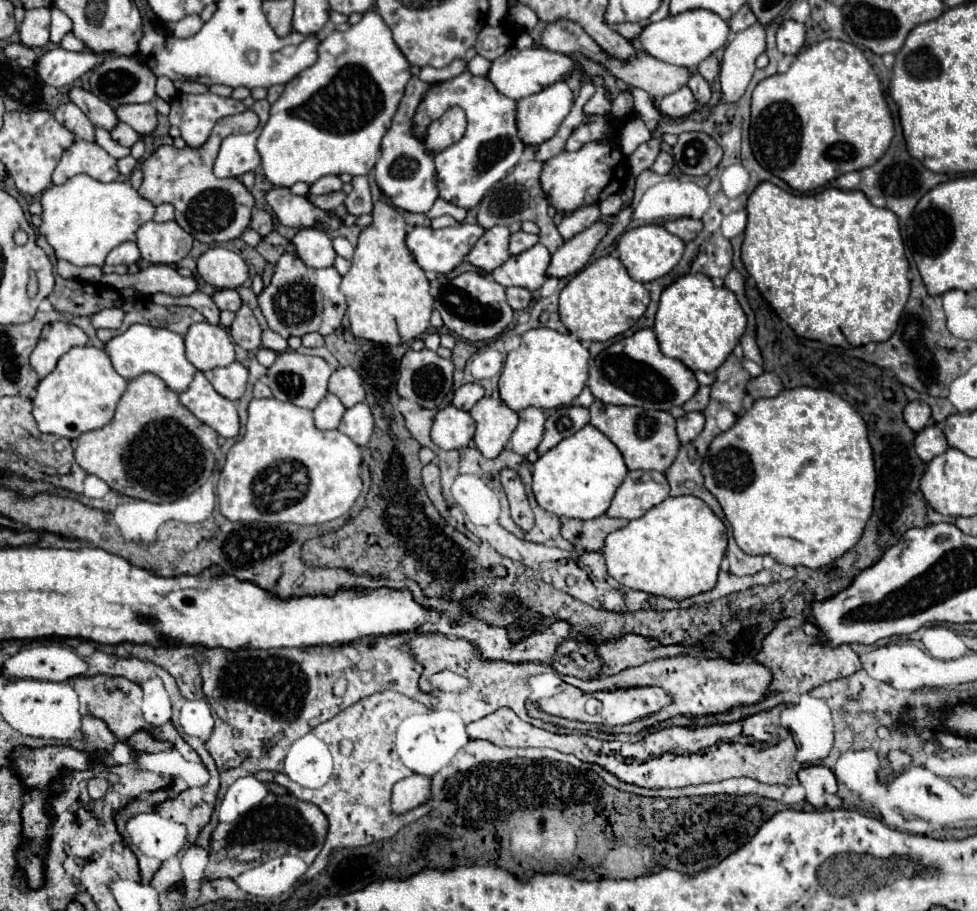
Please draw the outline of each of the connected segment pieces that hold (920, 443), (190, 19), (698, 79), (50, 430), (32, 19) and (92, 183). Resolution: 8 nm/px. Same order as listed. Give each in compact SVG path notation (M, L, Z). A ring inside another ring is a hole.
M936 424L926 426L922 432L918 432L916 436L916 454L920 454L922 462L930 462L934 456L944 454L948 450L948 442L946 436L942 432L942 428L934 428Z
M190 14L190 16L182 18L180 22L176 22L176 24L172 26L172 34L178 36L178 38L188 38L188 36L196 34L202 24L204 24L204 22L200 20L198 14Z
M698 72L692 74L692 78L688 82L688 88L694 92L694 98L696 98L698 108L702 108L702 106L706 106L710 102L710 96L712 96L710 86L708 86L708 82Z
M78 346L66 352L52 374L40 380L34 398L34 418L44 434L76 440L80 434L106 426L124 394L128 380L122 378L110 362L110 356L94 346Z
M50 8L26 10L20 26L20 40L24 46L42 48L50 40Z
M78 174L74 178L70 178L68 182L60 184L60 186L50 186L46 192L42 192L40 196L40 204L42 204L42 226L38 228L38 232L48 240L48 244L54 248L56 258L68 260L74 266L102 266L108 252L116 246L120 246L122 242L134 242L136 240L136 230L150 222L154 218L154 204L148 202L146 198L142 198L138 194L138 190L134 190L130 186L130 182L96 182L94 178L88 178L84 174Z

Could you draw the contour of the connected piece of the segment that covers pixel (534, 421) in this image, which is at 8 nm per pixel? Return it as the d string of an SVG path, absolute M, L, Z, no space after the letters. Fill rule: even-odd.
M526 408L518 416L520 416L520 424L510 438L510 446L516 454L526 456L530 450L536 450L538 444L542 442L546 418L544 412L538 408Z

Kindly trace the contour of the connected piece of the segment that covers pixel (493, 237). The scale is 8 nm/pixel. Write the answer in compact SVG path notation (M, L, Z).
M494 226L486 230L484 238L480 238L480 242L472 248L472 252L468 254L468 262L490 274L510 258L508 242L510 230L506 226Z

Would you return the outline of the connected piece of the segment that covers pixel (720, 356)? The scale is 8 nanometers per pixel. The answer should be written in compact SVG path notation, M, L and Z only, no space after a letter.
M686 274L684 278L678 278L668 286L660 298L658 312L656 312L656 322L654 322L654 334L658 338L660 350L670 356L680 360L686 368L692 372L702 370L708 374L714 374L724 360L732 354L734 346L740 342L744 330L746 330L746 314L742 306L736 300L736 294L724 286L714 286L712 280L706 274Z

